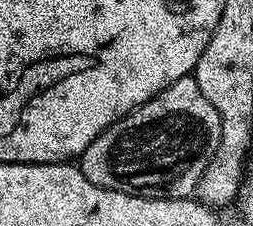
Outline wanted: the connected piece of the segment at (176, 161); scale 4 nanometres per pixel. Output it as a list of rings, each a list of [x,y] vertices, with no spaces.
[[[194,76],[182,77],[93,139],[77,164],[97,187],[138,197],[191,197],[222,138],[217,107],[201,95]]]

